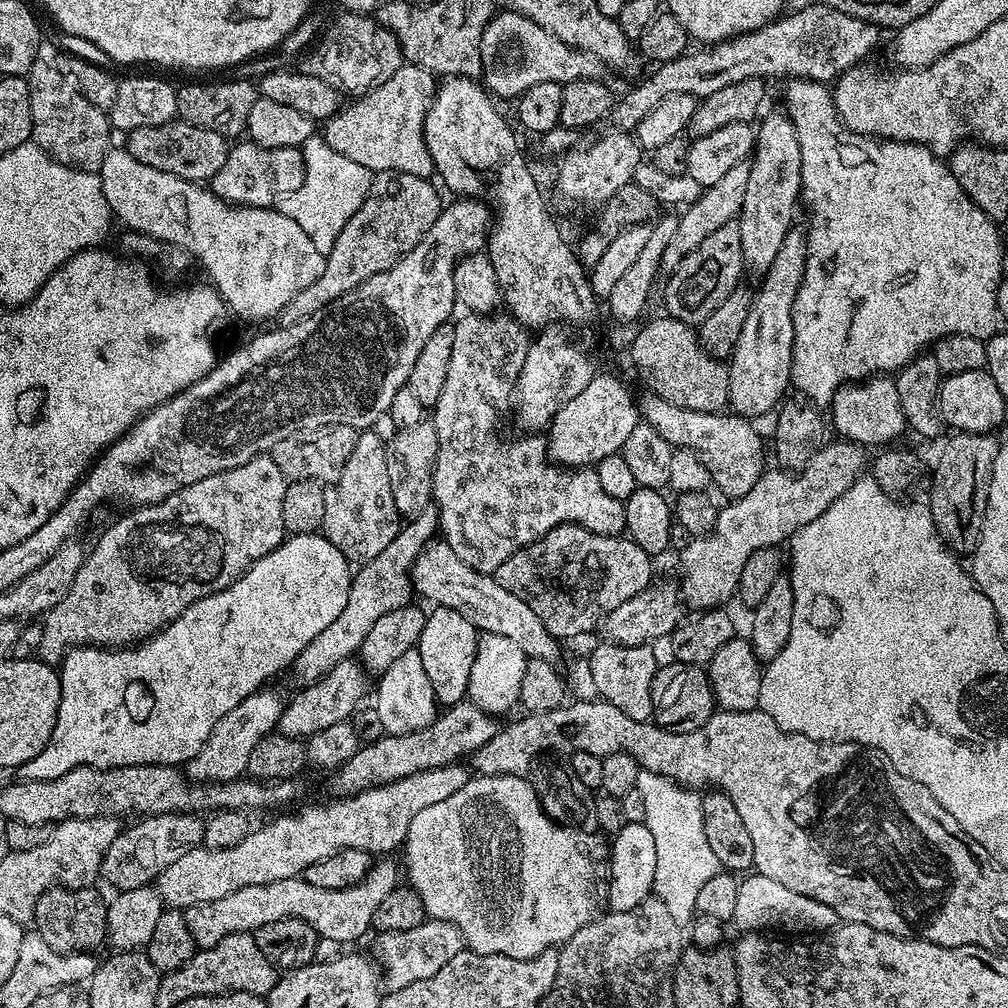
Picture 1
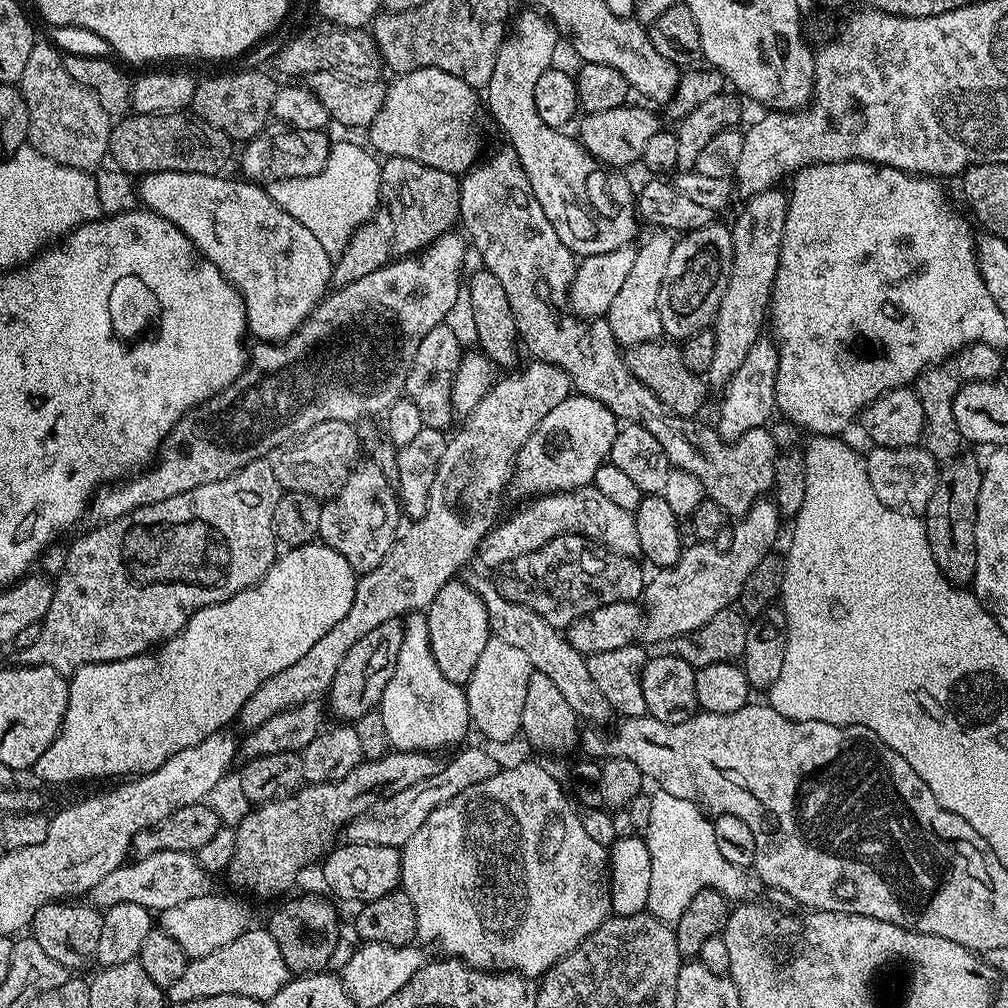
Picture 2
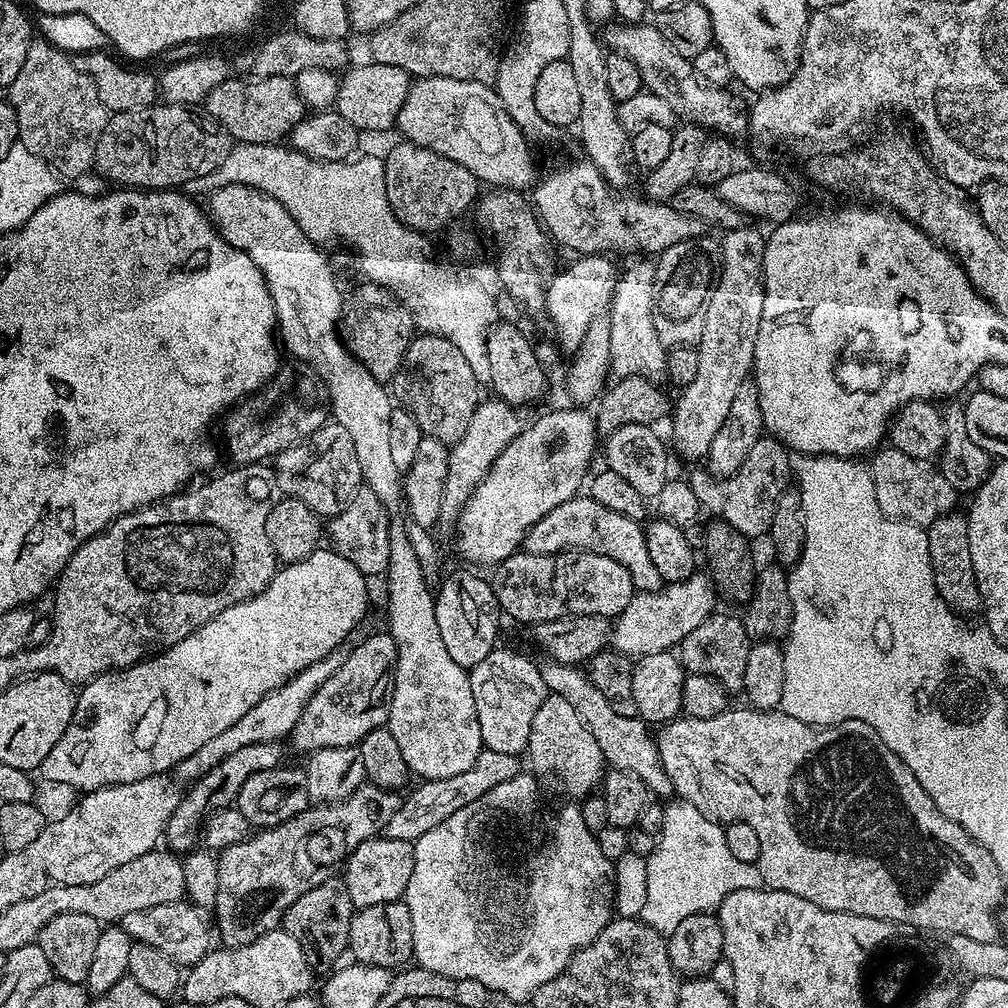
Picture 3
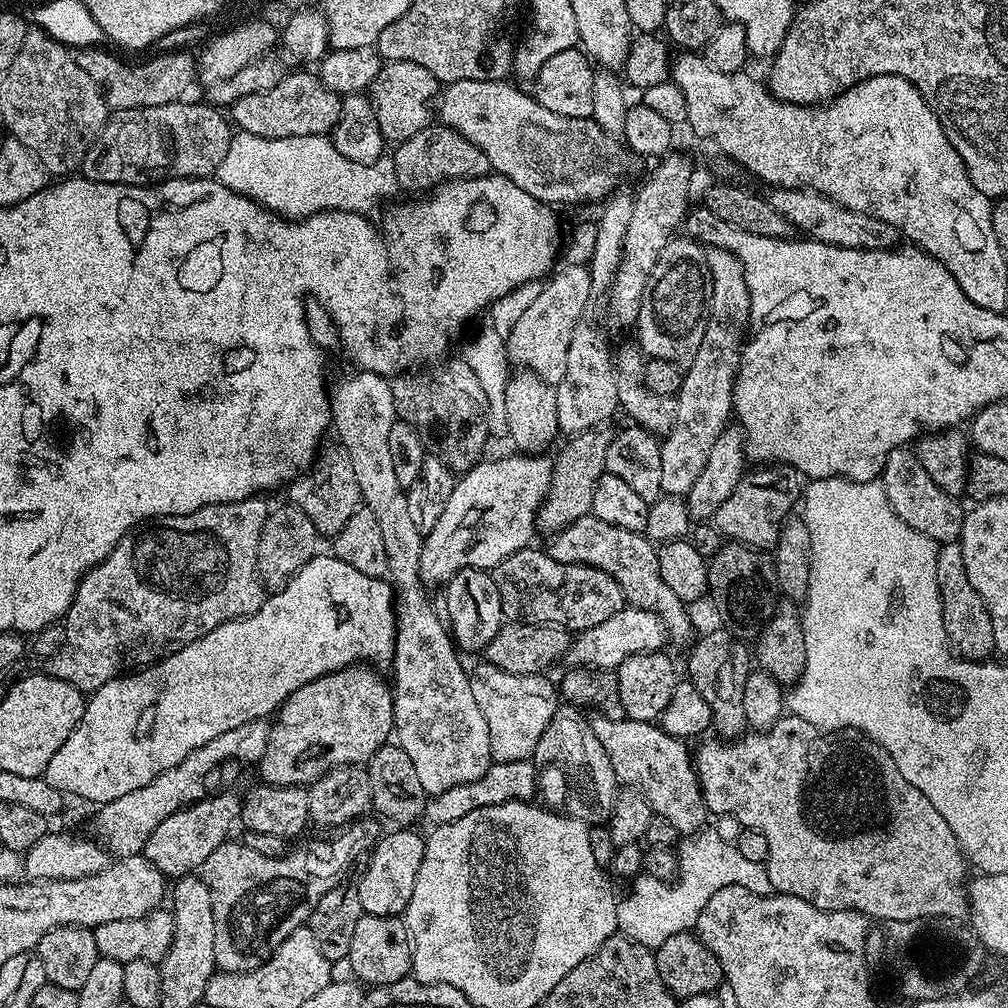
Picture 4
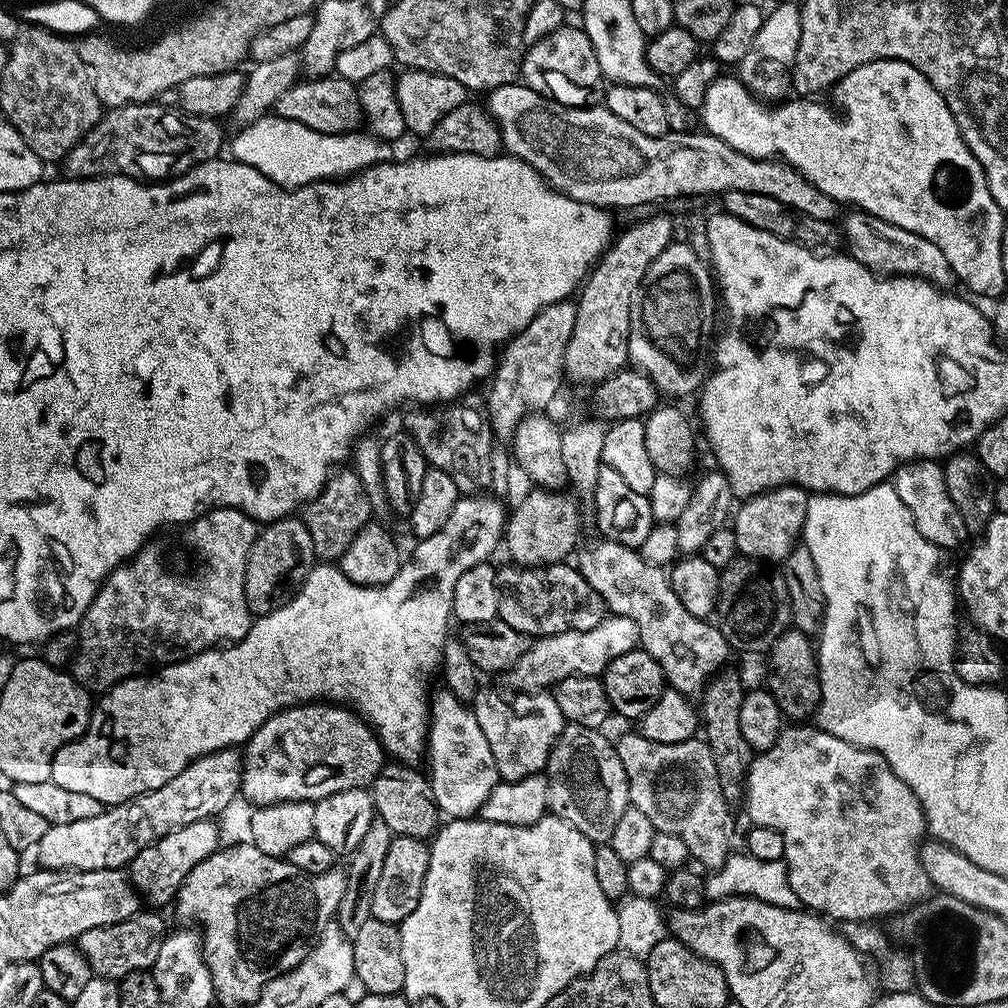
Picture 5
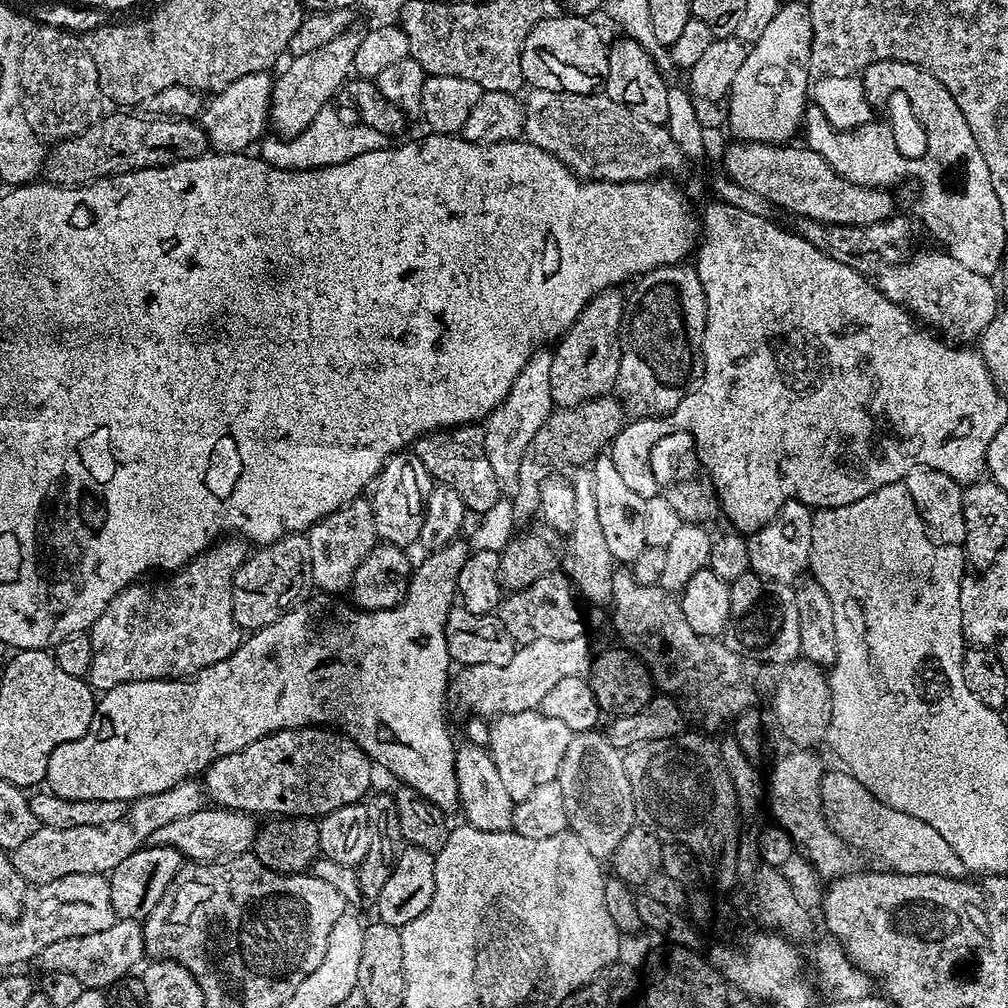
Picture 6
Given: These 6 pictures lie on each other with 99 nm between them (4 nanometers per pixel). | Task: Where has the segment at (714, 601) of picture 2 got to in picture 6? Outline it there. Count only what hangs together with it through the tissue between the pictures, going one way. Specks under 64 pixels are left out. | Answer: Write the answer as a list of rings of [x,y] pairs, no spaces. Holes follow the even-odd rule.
[[[587,635],[578,638],[566,638],[562,642],[554,642],[554,638],[538,638],[538,642],[530,642],[517,647],[516,653],[502,666],[493,664],[469,664],[459,669],[460,673],[454,676],[454,694],[460,699],[464,708],[469,708],[469,713],[477,717],[495,718],[506,714],[518,714],[519,712],[531,712],[539,709],[542,697],[556,685],[561,678],[574,678],[584,676],[591,669],[594,659],[592,644]]]

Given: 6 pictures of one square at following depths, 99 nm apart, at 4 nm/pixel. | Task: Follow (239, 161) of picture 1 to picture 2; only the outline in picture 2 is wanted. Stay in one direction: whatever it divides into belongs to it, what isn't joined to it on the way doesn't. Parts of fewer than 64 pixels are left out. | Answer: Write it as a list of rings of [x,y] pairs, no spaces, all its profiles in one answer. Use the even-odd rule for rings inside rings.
[[[269,126],[243,145],[240,168],[243,179],[253,182],[306,178],[318,174],[328,161],[329,133],[324,130],[298,130],[287,126]]]

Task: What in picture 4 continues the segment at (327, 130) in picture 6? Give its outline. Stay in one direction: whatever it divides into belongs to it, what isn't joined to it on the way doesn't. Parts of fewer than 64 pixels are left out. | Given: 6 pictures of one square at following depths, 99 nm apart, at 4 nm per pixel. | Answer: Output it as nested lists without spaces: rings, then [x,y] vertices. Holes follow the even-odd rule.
[[[237,131],[214,176],[230,191],[249,196],[285,218],[303,218],[315,212],[368,214],[383,196],[398,188],[391,155],[381,156],[374,164],[350,162],[338,154],[328,136],[258,138],[258,134]]]

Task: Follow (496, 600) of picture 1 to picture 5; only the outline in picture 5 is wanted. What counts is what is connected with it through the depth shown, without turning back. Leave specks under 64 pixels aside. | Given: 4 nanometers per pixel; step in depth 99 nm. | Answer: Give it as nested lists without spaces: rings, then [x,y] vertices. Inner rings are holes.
[[[632,730],[621,740],[615,741],[618,758],[622,758],[622,770],[626,770],[628,802],[631,807],[642,810],[646,818],[656,827],[657,832],[678,834],[686,842],[689,857],[705,864],[708,870],[721,868],[730,855],[728,849],[728,808],[729,801],[722,794],[718,770],[703,739],[693,738],[686,742],[650,742],[639,731]]]

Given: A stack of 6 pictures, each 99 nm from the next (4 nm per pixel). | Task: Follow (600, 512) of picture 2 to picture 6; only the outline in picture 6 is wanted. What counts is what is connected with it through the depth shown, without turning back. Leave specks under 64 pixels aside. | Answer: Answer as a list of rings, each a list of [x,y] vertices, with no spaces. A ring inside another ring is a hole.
[[[617,570],[612,587],[612,624],[621,636],[623,647],[631,650],[644,663],[653,685],[663,695],[675,697],[677,701],[688,699],[687,707],[696,711],[700,724],[704,728],[720,728],[724,723],[735,721],[737,716],[748,712],[761,703],[760,695],[771,689],[773,677],[768,677],[769,669],[757,660],[747,660],[724,644],[723,639],[694,634],[690,622],[682,614],[679,603],[663,588],[654,584],[643,584],[632,577],[631,571]]]

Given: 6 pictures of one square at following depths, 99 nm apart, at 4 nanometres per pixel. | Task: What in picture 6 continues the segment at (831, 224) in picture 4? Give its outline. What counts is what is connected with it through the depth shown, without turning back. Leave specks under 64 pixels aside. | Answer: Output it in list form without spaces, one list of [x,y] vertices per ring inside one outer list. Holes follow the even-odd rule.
[[[917,251],[898,264],[887,265],[874,283],[883,296],[908,309],[921,325],[935,330],[945,341],[979,341],[998,311],[993,281],[982,274],[974,274],[974,270],[966,270],[958,258],[947,252],[936,251]]]

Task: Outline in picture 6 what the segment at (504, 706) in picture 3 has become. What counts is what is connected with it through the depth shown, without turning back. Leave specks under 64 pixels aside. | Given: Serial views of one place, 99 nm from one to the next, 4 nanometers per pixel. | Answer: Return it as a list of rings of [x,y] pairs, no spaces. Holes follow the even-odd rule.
[[[538,710],[495,717],[488,728],[487,752],[492,755],[494,766],[498,766],[498,775],[502,777],[506,794],[510,794],[513,802],[524,800],[534,794],[538,786],[555,781],[562,766],[562,754],[566,754],[566,746],[570,746],[574,735],[570,726],[554,718],[546,718]]]

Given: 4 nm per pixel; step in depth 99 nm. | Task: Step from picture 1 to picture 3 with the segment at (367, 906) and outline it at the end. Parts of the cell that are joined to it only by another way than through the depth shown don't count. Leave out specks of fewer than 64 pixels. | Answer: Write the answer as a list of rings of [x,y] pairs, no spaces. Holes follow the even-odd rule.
[[[187,899],[162,902],[162,906],[150,906],[150,910],[134,910],[118,921],[118,926],[133,942],[154,946],[154,950],[162,950],[166,958],[181,966],[197,964],[218,944],[218,929],[213,913]]]

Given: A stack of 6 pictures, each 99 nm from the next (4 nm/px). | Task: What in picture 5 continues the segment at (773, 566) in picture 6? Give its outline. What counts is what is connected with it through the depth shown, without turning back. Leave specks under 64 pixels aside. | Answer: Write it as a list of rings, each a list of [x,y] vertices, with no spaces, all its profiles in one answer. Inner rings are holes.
[[[783,484],[781,488],[771,488],[769,492],[747,497],[741,503],[744,505],[735,509],[730,520],[732,533],[736,536],[737,553],[741,557],[763,560],[773,566],[783,562],[801,539],[808,497],[809,493],[797,484]]]

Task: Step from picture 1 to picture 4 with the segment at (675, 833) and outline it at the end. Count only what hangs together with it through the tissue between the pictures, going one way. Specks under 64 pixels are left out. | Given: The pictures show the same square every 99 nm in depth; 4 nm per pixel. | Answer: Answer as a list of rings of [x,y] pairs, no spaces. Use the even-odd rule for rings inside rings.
[[[701,830],[679,841],[676,848],[679,872],[675,880],[665,882],[640,874],[631,881],[632,893],[616,905],[616,926],[623,935],[655,950],[666,942],[666,938],[695,929],[698,914],[706,910],[706,902],[710,902],[722,886],[746,886],[746,890],[759,896],[773,895],[774,889],[765,864],[745,859],[735,843],[708,831]]]

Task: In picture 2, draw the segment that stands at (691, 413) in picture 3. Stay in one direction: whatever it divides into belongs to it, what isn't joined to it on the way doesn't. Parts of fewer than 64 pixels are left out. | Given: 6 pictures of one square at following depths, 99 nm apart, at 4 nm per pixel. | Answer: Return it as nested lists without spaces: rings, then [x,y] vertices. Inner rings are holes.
[[[773,186],[747,197],[743,201],[744,209],[737,214],[736,221],[731,221],[732,265],[711,329],[714,334],[714,360],[710,362],[710,370],[706,374],[709,385],[723,386],[728,383],[734,370],[742,366],[742,358],[746,358],[750,346],[759,339],[760,326],[763,322],[765,325],[788,209],[787,195],[779,190],[779,187]]]

